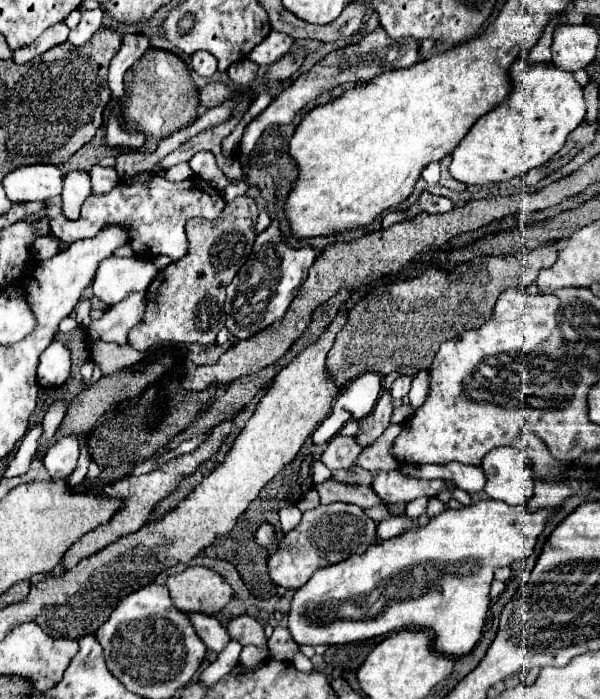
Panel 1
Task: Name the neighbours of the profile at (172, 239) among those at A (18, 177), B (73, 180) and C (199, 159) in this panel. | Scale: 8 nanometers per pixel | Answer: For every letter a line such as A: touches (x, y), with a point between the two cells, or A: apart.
A: touches (53, 197)
B: touches (79, 211)
C: touches (209, 183)

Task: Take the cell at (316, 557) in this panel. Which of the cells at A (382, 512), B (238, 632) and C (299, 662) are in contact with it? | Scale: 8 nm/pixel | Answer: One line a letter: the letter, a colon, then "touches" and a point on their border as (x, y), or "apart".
A: touches (369, 516)
B: apart
C: apart

